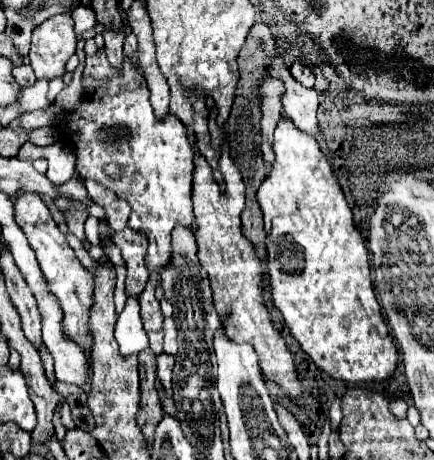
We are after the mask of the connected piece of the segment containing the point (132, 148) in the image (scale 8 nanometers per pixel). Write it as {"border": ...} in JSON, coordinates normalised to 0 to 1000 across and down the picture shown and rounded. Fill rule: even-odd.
{"border":[[[228,109],[219,122],[200,126],[196,161],[224,174],[219,204],[210,213],[191,209],[187,226],[136,261],[173,326],[177,374],[187,387],[210,387],[297,439],[297,491],[339,513],[343,526],[334,574],[343,591],[371,591],[399,561],[399,496],[417,487],[449,504],[440,435],[449,330],[440,304],[426,274],[403,252],[385,252],[380,261],[357,257],[334,174],[293,126],[283,148],[270,152],[247,135],[242,109]],[[237,174],[247,174],[247,183],[237,183]],[[288,317],[293,326],[256,326]]]}

